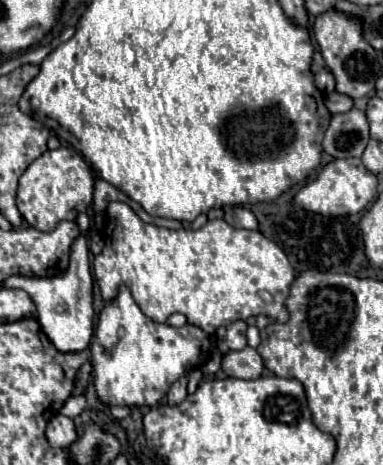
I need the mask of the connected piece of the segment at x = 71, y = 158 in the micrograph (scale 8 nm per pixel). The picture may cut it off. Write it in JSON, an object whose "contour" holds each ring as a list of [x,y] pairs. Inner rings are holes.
{"contour":[[[71,148],[47,150],[19,178],[17,208],[23,220],[41,232],[51,232],[61,220],[75,220],[93,200],[93,174],[87,162]]]}

